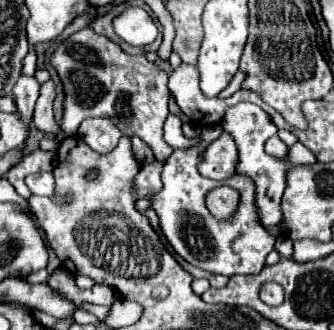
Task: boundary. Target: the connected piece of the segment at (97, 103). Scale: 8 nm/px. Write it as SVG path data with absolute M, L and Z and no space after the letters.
M84 28L80 32L74 32L70 38L64 40L64 46L58 44L56 50L50 56L50 64L60 76L60 82L64 86L64 114L60 120L60 130L64 136L76 136L80 124L88 118L110 118L114 124L126 134L126 136L138 136L142 138L154 152L156 160L164 162L172 148L162 138L162 126L168 116L168 74L154 62L148 62L146 56L130 56L126 54L118 44L108 40L106 36L98 36L92 28Z

